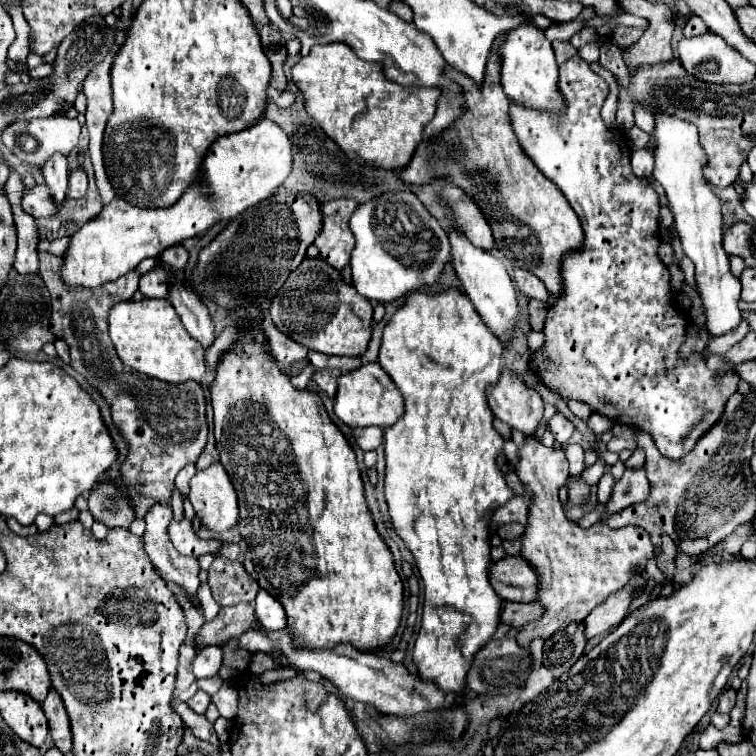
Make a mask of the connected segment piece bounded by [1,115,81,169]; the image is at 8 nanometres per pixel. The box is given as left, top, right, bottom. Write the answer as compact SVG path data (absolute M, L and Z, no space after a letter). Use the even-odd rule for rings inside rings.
M65 115L61 117L47 117L47 119L35 119L35 121L17 121L9 125L1 137L3 143L27 165L41 169L47 159L51 159L55 153L61 153L69 157L73 147L77 147L81 135L81 125L77 119L69 119ZM21 135L33 135L37 139L37 149L33 153L25 153L17 139Z

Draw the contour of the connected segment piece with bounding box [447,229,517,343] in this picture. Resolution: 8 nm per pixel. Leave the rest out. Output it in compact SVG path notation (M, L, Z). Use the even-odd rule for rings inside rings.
M449 229L447 235L451 241L451 261L465 287L467 297L475 305L485 325L493 331L493 335L497 335L503 343L507 343L509 341L507 331L509 327L513 327L513 321L515 321L513 317L517 315L517 297L515 297L515 289L513 289L511 277L507 275L505 265L497 257L493 257L489 251L473 247L459 229Z

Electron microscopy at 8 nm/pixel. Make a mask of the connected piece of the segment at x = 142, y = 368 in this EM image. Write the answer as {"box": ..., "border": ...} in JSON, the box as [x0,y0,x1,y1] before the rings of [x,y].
{"box":[109,297,209,383],"border":[[[143,297],[141,301],[117,303],[109,313],[109,335],[119,359],[143,375],[169,383],[183,383],[189,379],[203,383],[209,377],[205,349],[183,329],[181,319],[167,299]]]}

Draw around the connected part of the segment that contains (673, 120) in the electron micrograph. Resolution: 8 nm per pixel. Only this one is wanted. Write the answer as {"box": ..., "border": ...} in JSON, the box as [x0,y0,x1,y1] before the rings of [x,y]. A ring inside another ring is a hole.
{"box":[653,113,741,337],"border":[[[655,113],[655,171],[653,177],[663,185],[669,199],[669,209],[675,215],[675,227],[685,255],[695,263],[697,287],[705,305],[707,325],[711,337],[723,335],[735,329],[741,321],[739,293],[741,285],[735,275],[731,275],[729,259],[721,241],[721,201],[703,177],[705,153],[699,147],[697,127],[683,119],[667,113]]]}

